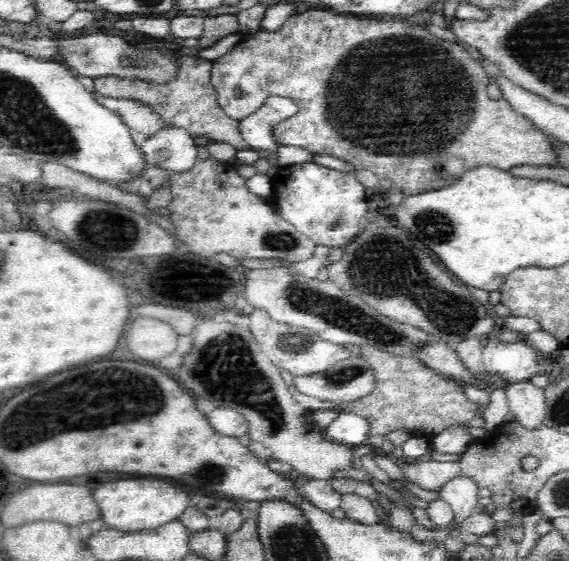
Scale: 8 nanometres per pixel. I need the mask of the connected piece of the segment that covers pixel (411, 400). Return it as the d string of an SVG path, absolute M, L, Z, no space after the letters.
M371 346L356 348L375 370L378 381L375 391L359 401L347 404L339 412L351 412L370 421L370 435L387 435L396 429L431 438L453 423L468 423L477 417L480 407L467 399L455 380L434 372L417 357L401 357Z

